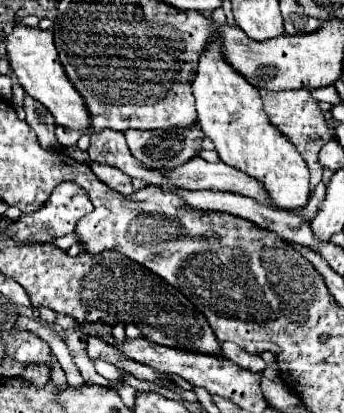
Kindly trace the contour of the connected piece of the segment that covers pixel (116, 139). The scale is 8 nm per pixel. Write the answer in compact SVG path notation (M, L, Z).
M104 130L102 134L92 134L90 140L92 140L92 144L88 148L90 160L120 168L130 178L142 178L146 184L156 184L156 186L164 186L166 184L164 182L164 174L166 172L144 170L144 166L140 166L134 158L130 158L130 150L128 150L128 146L124 142L124 134L122 132Z

